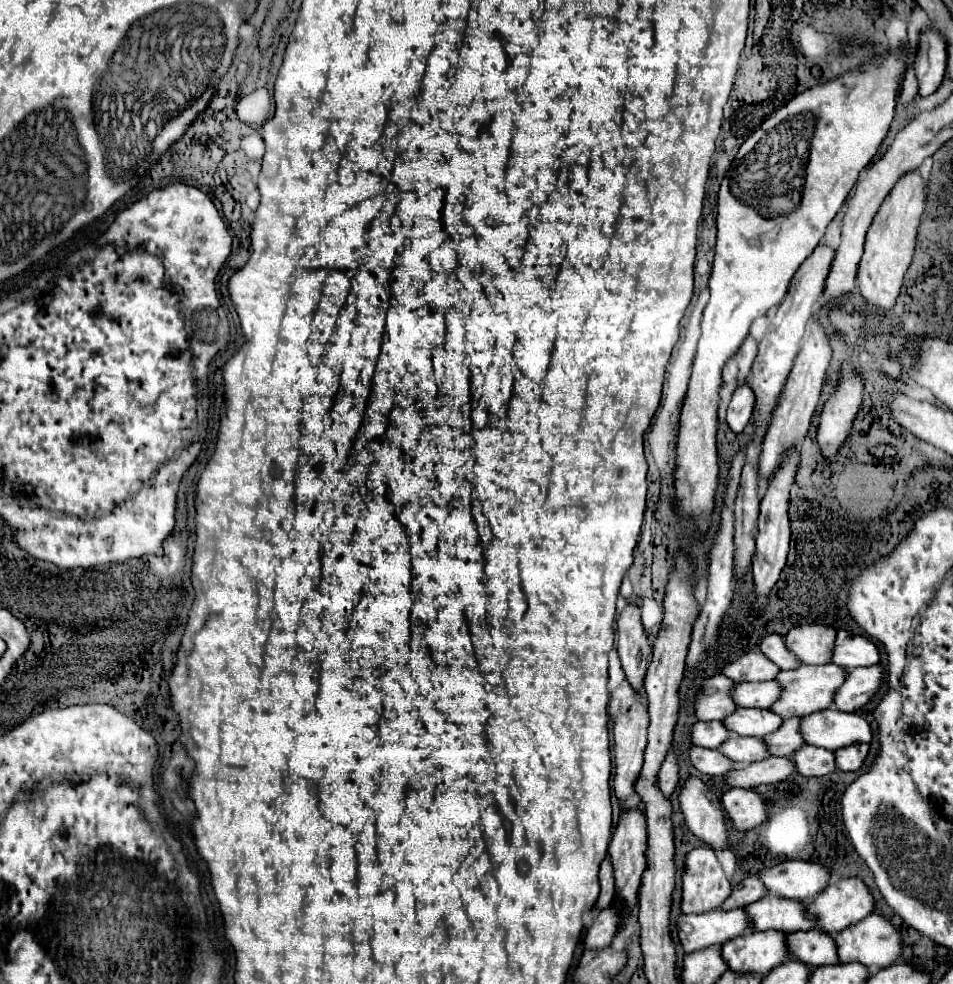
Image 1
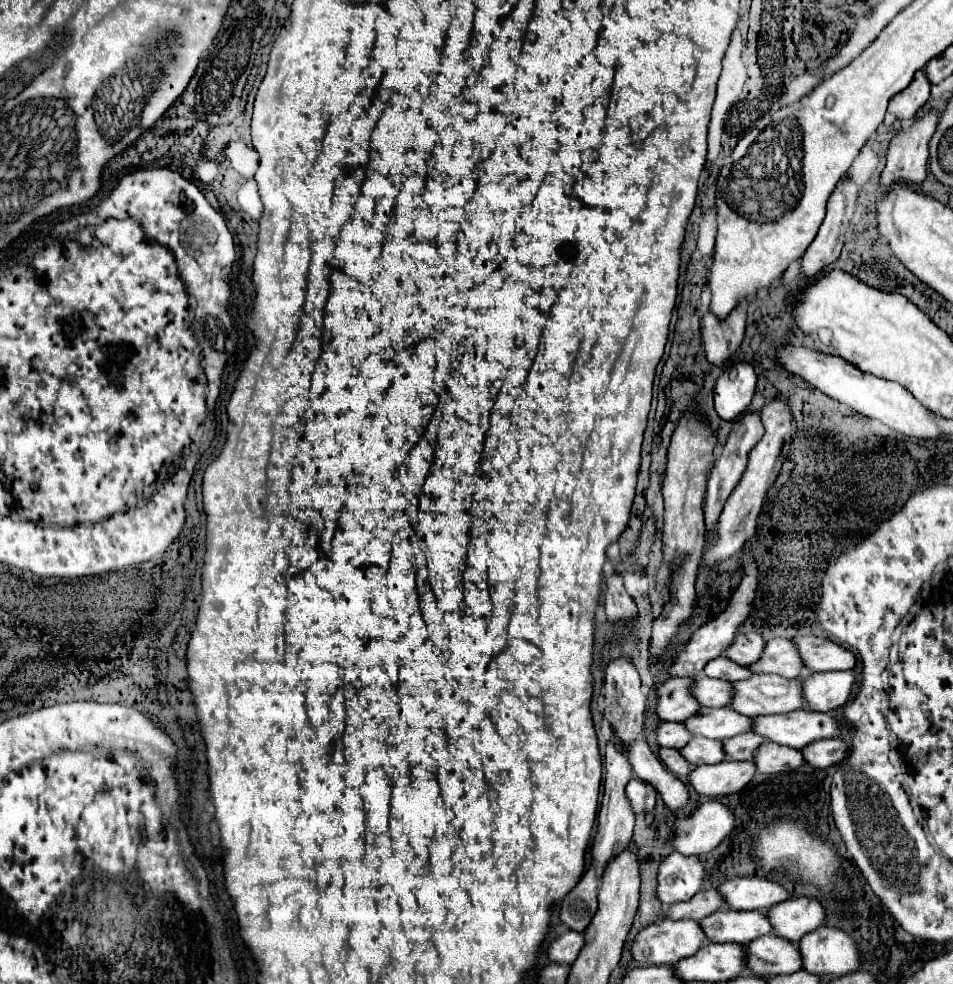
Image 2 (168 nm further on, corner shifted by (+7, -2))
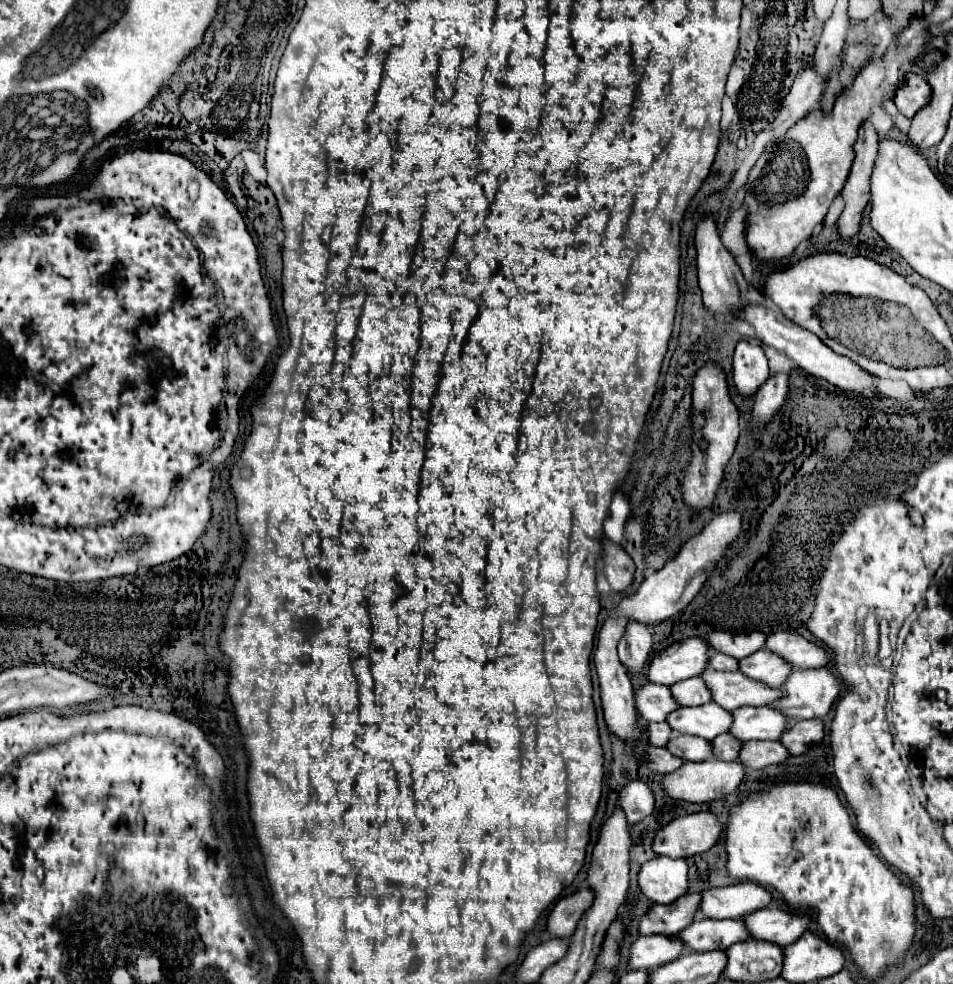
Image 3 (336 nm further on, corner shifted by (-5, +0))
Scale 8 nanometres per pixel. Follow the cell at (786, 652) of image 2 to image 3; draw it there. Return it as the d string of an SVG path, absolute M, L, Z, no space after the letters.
M757 651L739 661L739 671L749 679L759 679L769 687L781 687L791 673L791 667L771 651Z

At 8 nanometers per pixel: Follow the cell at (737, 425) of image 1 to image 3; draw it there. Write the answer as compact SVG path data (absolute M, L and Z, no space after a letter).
M741 339L733 357L733 381L741 395L753 395L769 377L767 357L761 345Z

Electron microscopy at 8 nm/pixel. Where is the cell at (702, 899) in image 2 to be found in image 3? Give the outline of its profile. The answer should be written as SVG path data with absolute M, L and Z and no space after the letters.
M687 893L669 905L653 905L639 921L639 935L677 935L695 919L699 901L699 893Z

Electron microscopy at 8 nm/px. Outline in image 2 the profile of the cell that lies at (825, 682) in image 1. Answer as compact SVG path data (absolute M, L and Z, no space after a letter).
M753 675L733 685L735 697L731 707L747 717L759 717L761 713L789 713L803 707L801 677L789 681L787 677L777 675Z

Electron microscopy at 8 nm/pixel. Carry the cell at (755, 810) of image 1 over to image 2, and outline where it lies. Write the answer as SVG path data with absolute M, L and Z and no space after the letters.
M707 801L691 817L675 823L673 845L683 855L701 855L713 851L733 827L733 811L721 801Z

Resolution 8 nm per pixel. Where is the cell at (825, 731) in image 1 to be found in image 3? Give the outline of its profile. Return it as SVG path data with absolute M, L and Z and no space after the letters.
M739 707L737 711L731 711L731 715L733 727L729 727L729 733L739 741L777 741L789 727L789 719L771 707Z

